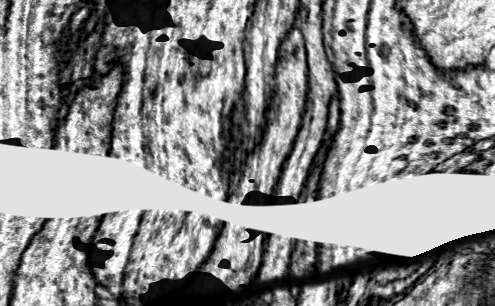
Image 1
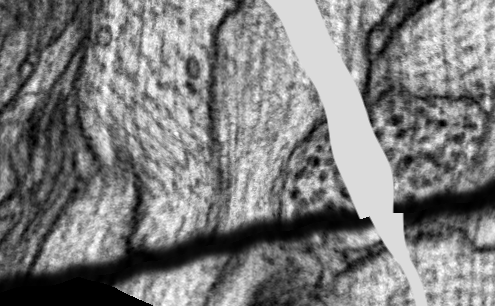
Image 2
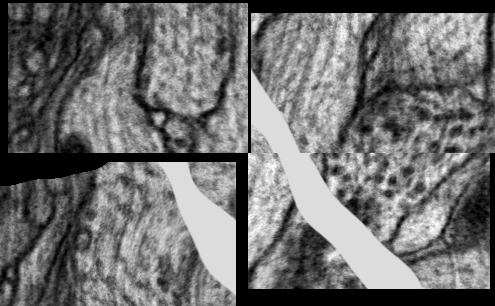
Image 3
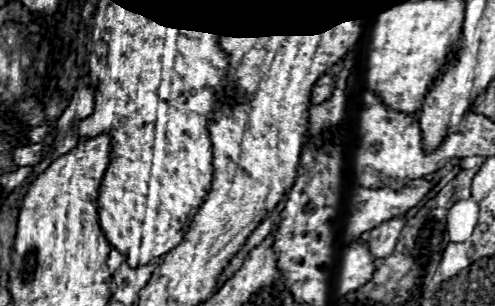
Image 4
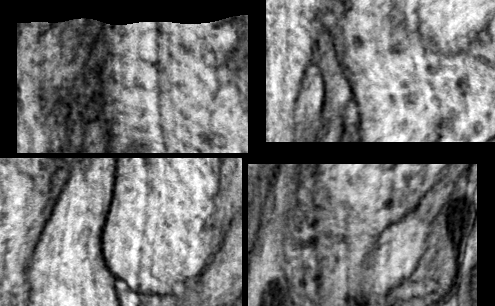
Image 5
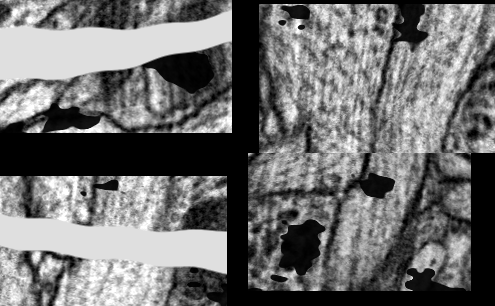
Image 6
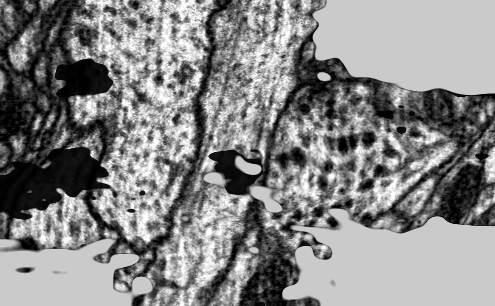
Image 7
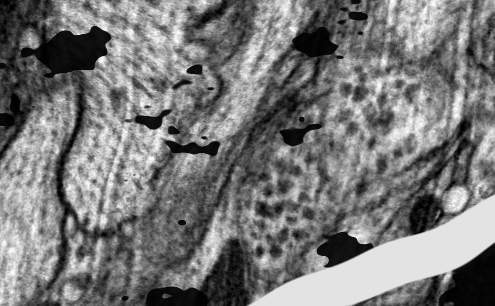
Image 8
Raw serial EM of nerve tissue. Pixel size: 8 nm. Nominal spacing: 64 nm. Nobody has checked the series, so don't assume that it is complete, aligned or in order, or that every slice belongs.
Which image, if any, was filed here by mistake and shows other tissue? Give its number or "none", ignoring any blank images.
none

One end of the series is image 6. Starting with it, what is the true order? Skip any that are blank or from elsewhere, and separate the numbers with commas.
6, 2, 3, 7, 4, 8, 5, 1

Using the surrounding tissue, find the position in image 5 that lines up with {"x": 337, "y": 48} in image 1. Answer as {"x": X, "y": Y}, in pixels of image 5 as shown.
{"x": 353, "y": 65}

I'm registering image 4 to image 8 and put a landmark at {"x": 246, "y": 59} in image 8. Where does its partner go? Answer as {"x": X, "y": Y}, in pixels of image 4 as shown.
{"x": 274, "y": 76}

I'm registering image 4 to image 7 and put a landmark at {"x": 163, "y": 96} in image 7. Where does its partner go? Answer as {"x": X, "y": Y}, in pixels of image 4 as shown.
{"x": 163, "y": 114}

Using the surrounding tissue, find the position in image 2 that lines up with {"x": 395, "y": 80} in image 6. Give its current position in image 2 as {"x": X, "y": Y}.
{"x": 225, "y": 138}

